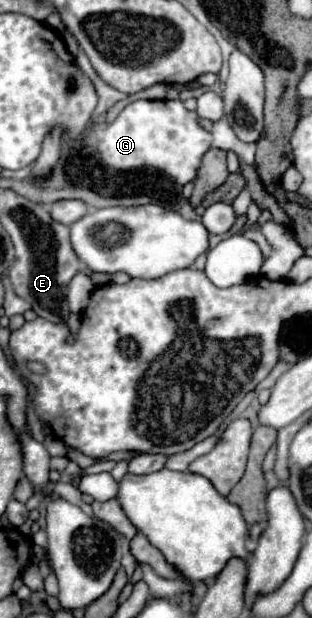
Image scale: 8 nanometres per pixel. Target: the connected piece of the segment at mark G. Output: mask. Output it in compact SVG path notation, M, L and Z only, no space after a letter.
M179 99L135 101L127 105L111 125L95 125L93 133L105 165L119 171L155 167L169 173L179 185L195 179L201 157L211 147L211 133L199 125L199 115L187 111Z

